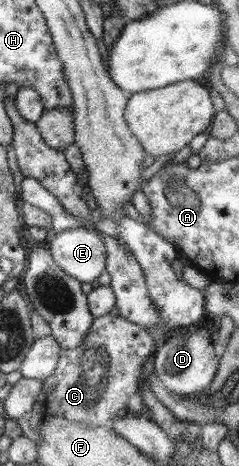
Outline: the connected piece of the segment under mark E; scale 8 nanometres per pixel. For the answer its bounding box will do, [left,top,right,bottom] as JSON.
[49,227,106,283]

